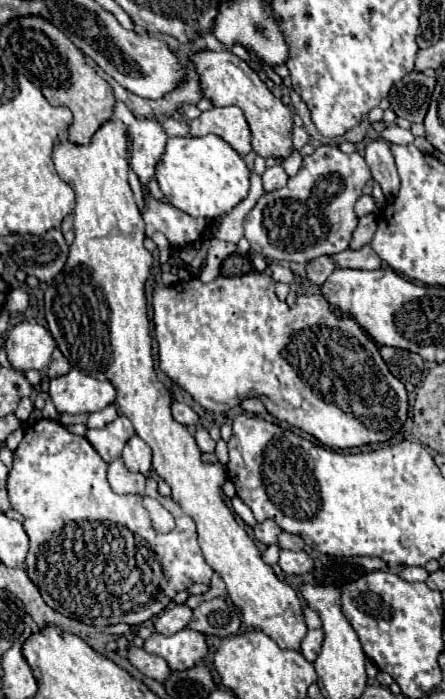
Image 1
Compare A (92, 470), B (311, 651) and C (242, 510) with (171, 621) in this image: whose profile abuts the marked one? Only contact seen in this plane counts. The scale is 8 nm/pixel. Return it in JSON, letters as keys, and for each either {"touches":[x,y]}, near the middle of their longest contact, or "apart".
{"A":{"touches":[161,612]},"B":"apart","C":"apart"}

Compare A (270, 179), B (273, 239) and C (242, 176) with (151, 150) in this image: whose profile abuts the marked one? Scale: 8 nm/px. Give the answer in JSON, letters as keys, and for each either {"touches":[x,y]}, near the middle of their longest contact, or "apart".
{"A":"apart","B":"apart","C":{"touches":[160,157]}}

